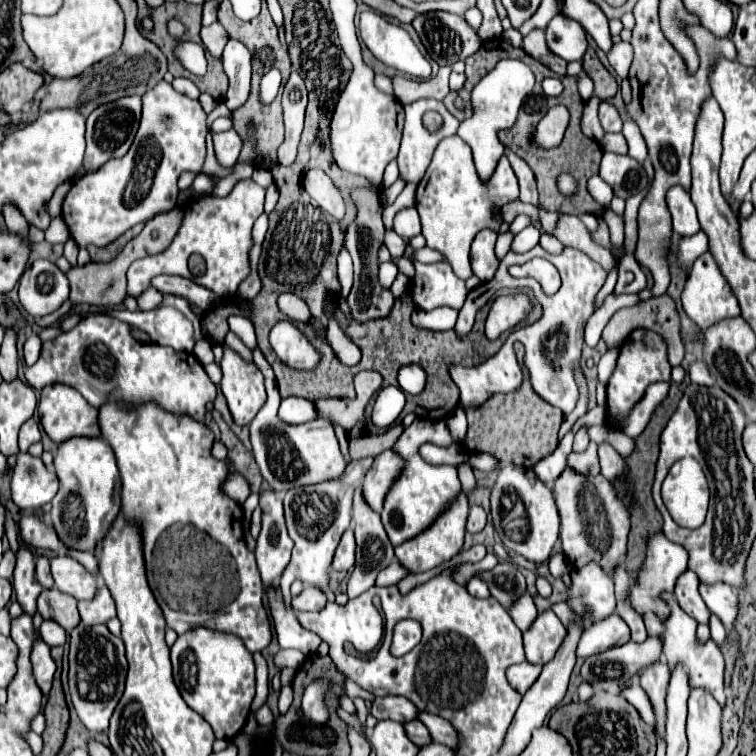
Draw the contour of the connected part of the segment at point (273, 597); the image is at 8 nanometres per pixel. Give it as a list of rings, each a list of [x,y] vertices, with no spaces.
[[[266,586],[264,592],[268,596],[268,608],[270,608],[270,616],[272,616],[272,624],[280,648],[294,648],[306,656],[314,654],[322,642],[320,636],[306,630],[298,622],[294,610],[284,604],[282,594],[276,586]]]

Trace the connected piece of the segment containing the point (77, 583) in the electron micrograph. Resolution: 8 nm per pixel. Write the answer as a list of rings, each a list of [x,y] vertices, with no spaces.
[[[54,556],[50,558],[52,578],[56,588],[64,594],[74,596],[76,600],[90,600],[96,594],[98,582],[80,562],[70,556]]]

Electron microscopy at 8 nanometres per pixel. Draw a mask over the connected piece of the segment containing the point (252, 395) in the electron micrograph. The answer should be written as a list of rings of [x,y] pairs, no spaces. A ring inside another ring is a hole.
[[[224,348],[222,374],[224,376],[220,382],[220,390],[228,402],[234,424],[250,424],[266,402],[262,372],[256,368],[254,362],[248,364],[240,360],[234,350]]]

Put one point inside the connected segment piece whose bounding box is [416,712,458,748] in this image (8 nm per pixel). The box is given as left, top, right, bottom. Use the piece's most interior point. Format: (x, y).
(440, 730)

